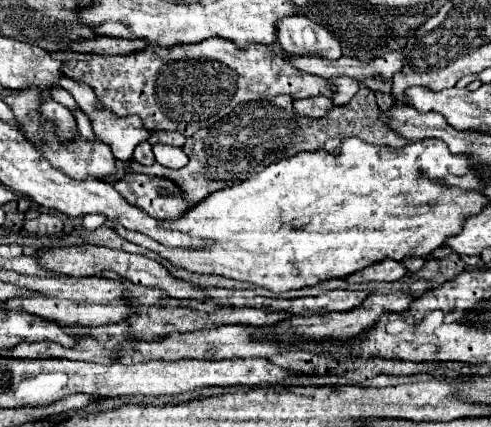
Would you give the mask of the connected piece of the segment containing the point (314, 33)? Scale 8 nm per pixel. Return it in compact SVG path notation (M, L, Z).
M288 16L286 20L282 20L282 24L278 24L278 44L294 56L322 56L328 60L336 60L340 58L340 42L324 28L318 26L316 22L312 22L306 16Z

